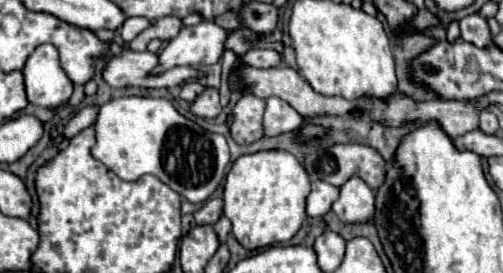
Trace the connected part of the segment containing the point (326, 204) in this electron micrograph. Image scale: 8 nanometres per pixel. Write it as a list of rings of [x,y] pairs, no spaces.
[[[313,181],[311,183],[311,193],[305,201],[305,209],[307,209],[307,215],[309,217],[321,217],[325,215],[333,201],[339,197],[339,189],[329,185],[329,183],[323,183],[323,181]]]

